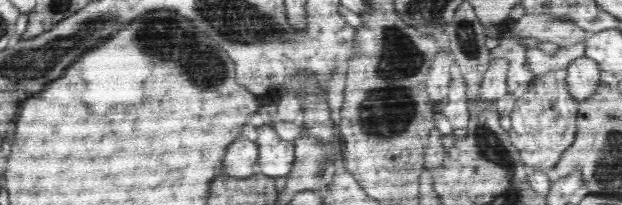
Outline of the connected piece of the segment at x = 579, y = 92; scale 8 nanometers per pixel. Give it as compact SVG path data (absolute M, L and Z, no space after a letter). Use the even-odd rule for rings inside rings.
M580 56L567 66L567 91L578 103L596 94L600 82L601 68L595 60Z

